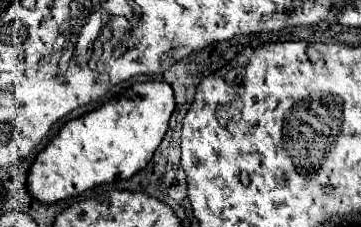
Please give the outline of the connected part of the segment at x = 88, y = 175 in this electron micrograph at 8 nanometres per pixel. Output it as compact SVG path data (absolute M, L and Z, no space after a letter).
M149 81L149 83L137 83L121 97L105 103L103 107L79 117L71 119L63 125L57 137L51 139L51 143L37 155L29 169L27 177L27 189L29 195L45 205L83 195L87 189L93 189L103 183L113 183L117 179L131 179L135 173L147 167L147 163L153 159L153 153L157 151L163 135L169 127L169 117L175 109L175 97L169 83L163 81Z

